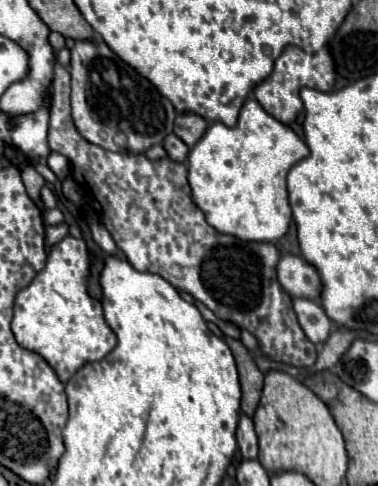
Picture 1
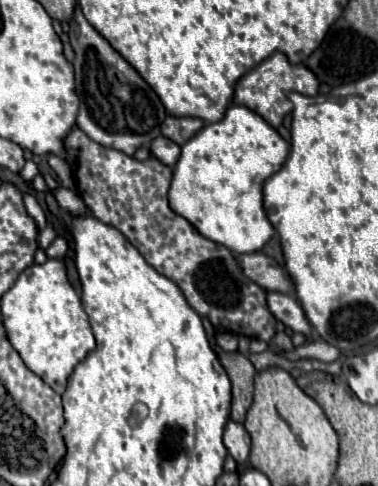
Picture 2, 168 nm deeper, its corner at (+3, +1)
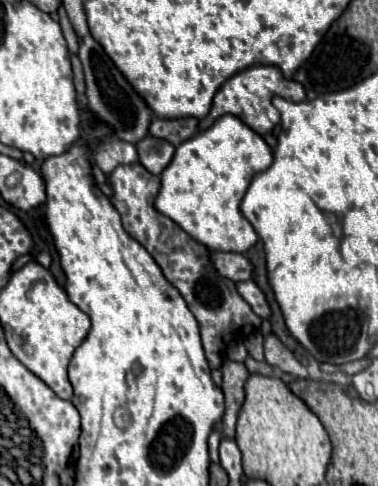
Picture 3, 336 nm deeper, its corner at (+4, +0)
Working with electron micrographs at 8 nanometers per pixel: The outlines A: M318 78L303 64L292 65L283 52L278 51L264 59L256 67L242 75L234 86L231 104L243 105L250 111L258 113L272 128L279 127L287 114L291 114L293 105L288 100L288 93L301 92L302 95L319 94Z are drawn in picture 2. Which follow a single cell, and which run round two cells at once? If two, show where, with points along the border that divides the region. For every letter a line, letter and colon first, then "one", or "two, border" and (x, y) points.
A: one

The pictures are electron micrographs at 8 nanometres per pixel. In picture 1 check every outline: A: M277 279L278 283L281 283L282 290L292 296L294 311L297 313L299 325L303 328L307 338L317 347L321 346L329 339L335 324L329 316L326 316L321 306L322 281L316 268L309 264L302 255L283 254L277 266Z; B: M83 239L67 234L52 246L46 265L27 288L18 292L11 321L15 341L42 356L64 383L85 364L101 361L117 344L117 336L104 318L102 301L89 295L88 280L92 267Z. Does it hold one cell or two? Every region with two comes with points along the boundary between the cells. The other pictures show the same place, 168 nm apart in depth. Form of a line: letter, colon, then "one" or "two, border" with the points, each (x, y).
A: two, border (292, 298), (304, 297), (319, 301)
B: one

